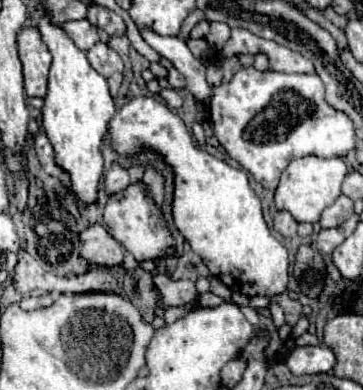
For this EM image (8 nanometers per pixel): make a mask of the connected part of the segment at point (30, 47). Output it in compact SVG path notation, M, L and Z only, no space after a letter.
M22 28L18 32L18 52L24 66L24 88L28 96L46 96L46 78L50 68L50 52L38 28Z

